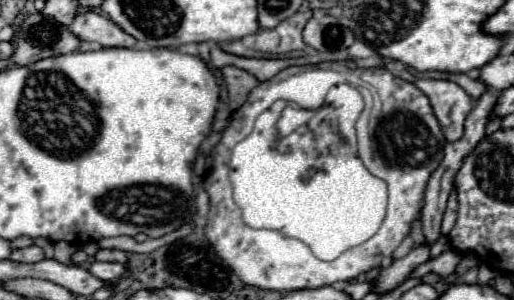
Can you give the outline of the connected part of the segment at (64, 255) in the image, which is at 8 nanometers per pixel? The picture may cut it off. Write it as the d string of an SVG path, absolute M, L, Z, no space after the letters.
M56 242L54 244L54 258L62 264L72 264L70 262L70 254L76 250L74 244L66 244L66 242Z

